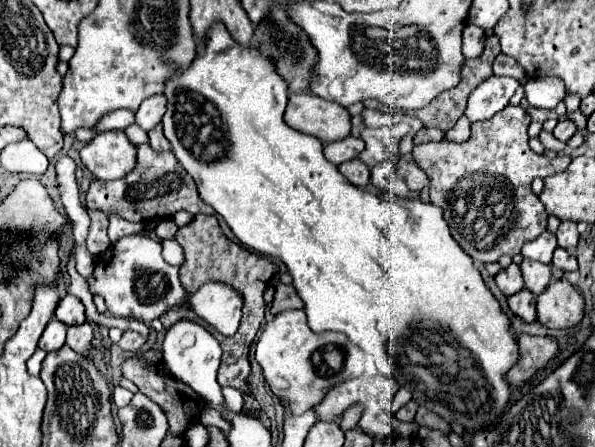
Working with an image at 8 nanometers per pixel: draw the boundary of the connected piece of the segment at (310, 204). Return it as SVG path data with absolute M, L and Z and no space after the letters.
M222 22L208 28L202 44L192 64L184 70L176 68L166 84L168 92L180 84L180 88L200 92L204 100L212 100L212 104L220 108L224 128L228 128L228 140L232 140L228 160L205 162L192 156L192 152L180 144L180 136L176 136L172 112L166 112L162 118L164 136L172 144L178 162L194 178L200 198L226 220L234 236L246 248L280 258L286 264L294 280L292 284L304 300L304 312L312 332L342 332L368 356L384 356L384 360L396 368L400 340L406 338L412 328L448 328L456 336L458 346L468 348L476 356L476 362L484 368L484 378L492 384L492 402L504 408L510 396L506 372L518 360L516 336L510 330L508 316L474 268L472 258L462 252L450 236L444 212L434 204L424 204L420 198L384 194L372 184L362 188L350 184L338 168L324 158L322 142L316 136L302 134L284 122L288 84L276 68L272 68L272 60L260 56L252 46L234 42Z

